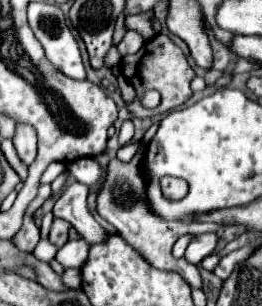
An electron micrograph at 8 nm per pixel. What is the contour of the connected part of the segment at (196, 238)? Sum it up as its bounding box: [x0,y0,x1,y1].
[185,233,217,263]

